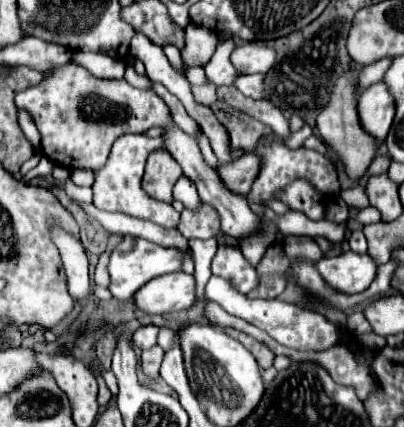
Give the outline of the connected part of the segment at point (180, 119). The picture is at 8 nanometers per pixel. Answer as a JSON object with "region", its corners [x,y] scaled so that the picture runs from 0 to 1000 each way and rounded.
{"region":[[[374,192],[374,206],[379,206],[379,215],[384,215],[389,225],[399,225],[399,230],[408,234],[408,244],[423,253],[433,290],[438,290],[453,309],[463,309],[468,319],[483,319],[483,323],[488,323],[488,309],[493,309],[498,300],[493,300],[493,290],[458,262],[458,253],[448,248],[448,239],[443,239],[403,197],[394,197],[394,192]]]}

